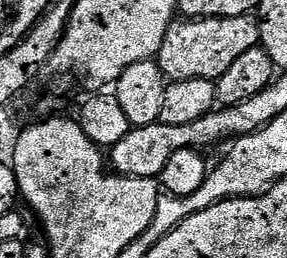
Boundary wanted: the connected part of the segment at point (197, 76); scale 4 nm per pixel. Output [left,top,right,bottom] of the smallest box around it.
[157,18,256,81]

